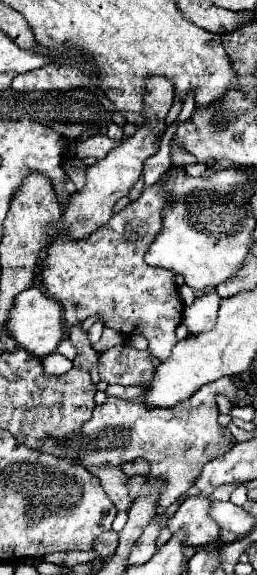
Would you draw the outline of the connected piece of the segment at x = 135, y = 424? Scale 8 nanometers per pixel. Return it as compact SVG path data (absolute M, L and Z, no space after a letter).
M222 377L220 381L200 387L192 397L170 409L146 409L142 399L108 397L102 405L94 407L92 419L86 421L72 439L58 441L54 437L46 437L38 445L38 451L80 463L82 467L120 467L134 459L146 459L152 465L150 475L166 479L160 505L170 507L192 487L208 461L224 455L234 445L234 439L226 439L216 421L216 395L236 397L232 377Z

